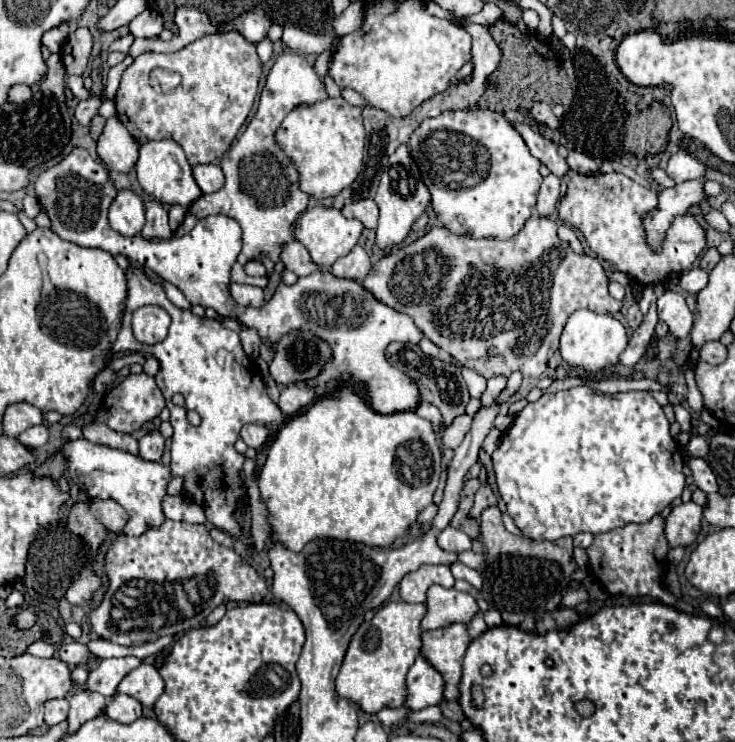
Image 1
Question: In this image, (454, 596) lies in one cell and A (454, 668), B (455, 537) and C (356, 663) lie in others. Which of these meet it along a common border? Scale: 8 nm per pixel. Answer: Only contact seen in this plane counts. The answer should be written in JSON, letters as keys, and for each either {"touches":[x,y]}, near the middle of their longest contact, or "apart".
{"A":{"touches":[445,625]},"B":"apart","C":{"touches":[422,618]}}

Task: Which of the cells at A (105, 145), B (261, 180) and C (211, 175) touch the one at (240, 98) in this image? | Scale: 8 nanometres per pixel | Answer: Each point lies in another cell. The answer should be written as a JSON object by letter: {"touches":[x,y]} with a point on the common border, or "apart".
{"A":{"touches":[126,129]},"B":{"touches":[228,149]},"C":{"touches":[206,163]}}

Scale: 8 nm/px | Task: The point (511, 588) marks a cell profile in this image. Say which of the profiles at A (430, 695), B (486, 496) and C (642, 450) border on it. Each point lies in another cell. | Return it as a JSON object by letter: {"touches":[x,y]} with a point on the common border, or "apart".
{"A":"apart","B":{"touches":[484,510]},"C":{"touches":[547,539]}}

